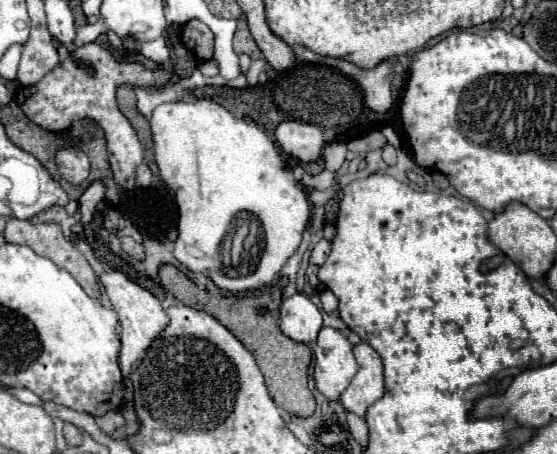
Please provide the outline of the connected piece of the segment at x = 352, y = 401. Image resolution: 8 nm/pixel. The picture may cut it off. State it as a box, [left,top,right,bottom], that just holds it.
[339,342,383,416]

